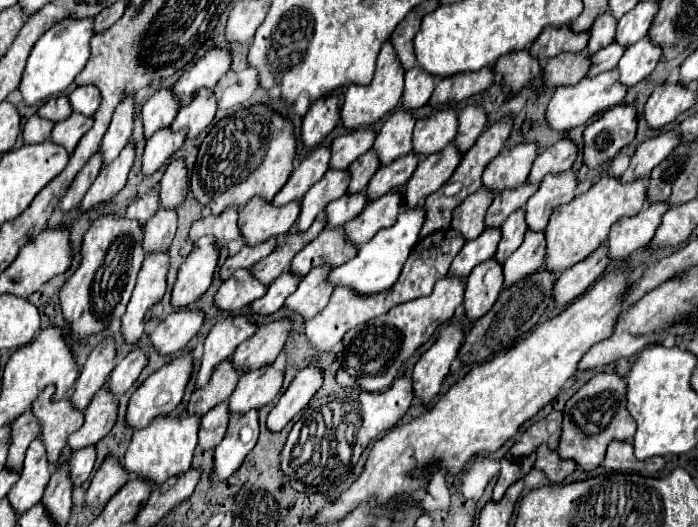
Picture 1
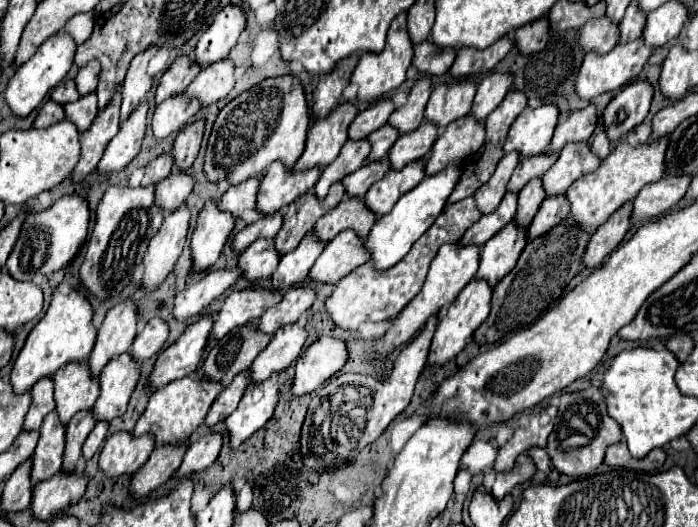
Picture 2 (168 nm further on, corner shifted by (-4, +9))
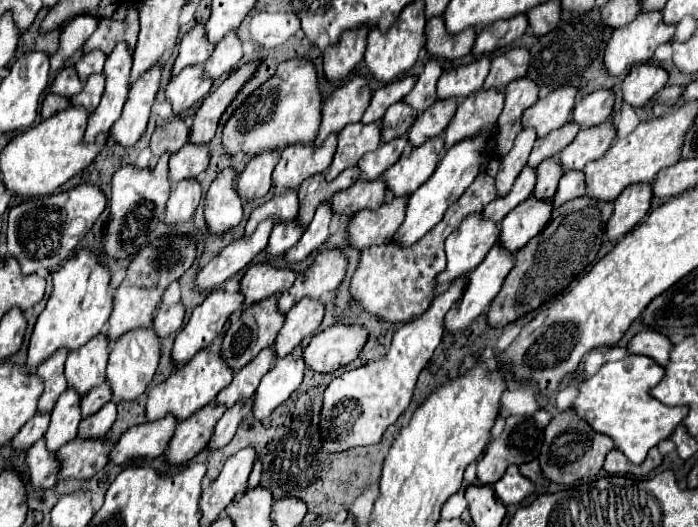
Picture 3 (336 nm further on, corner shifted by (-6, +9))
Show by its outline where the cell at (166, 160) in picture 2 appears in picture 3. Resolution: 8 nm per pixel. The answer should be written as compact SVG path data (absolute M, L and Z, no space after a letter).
M176 117L170 123L156 127L156 131L152 133L152 139L150 139L150 147L152 147L150 167L154 167L158 163L162 153L166 153L166 151L176 153L180 147L184 147L188 143L188 133L190 133L190 127L184 121L184 117Z

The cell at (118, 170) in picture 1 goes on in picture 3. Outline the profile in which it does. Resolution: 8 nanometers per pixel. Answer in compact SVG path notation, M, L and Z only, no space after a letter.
M158 63L158 67L152 67L150 71L146 71L146 75L142 75L142 79L138 79L138 83L132 83L128 101L124 103L124 109L122 109L122 115L118 117L118 123L114 123L114 127L110 129L110 133L114 135L114 139L120 145L132 147L146 131L150 107L158 93L160 75L162 75L162 63Z

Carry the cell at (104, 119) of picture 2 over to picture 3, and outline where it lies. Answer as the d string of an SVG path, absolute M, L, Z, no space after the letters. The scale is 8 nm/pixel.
M118 43L114 51L108 55L104 65L106 89L100 105L88 119L88 129L84 137L86 143L92 143L98 133L108 131L114 125L114 121L120 117L120 111L128 99L130 69L132 69L132 53L126 47L126 43Z

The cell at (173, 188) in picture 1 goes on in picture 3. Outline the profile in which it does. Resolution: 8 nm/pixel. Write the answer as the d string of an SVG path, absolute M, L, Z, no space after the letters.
M260 61L244 63L240 69L230 73L226 81L222 81L200 105L200 109L194 115L192 129L190 129L190 141L192 143L208 143L216 135L218 121L222 113L228 109L228 105L234 101L234 97L240 93L240 89L256 75Z

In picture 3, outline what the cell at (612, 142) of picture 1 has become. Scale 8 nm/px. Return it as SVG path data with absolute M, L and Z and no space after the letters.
M640 63L638 67L632 67L624 79L624 101L632 107L642 107L666 85L666 81L666 69L652 63Z

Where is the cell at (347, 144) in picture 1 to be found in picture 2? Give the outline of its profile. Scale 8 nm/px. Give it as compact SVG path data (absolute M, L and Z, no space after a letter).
M382 99L378 101L376 105L368 107L366 111L358 113L356 119L350 123L350 129L348 129L348 137L352 141L360 141L360 139L366 139L372 131L376 131L378 127L386 125L388 117L392 115L394 111L394 103L390 99Z

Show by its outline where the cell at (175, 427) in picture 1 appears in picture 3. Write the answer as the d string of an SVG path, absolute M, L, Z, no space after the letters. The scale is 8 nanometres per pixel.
M210 347L198 351L198 355L194 355L188 363L178 365L176 371L172 371L166 381L162 381L160 385L150 389L148 403L146 403L146 421L160 419L168 413L172 413L178 421L188 419L200 407L212 403L216 399L216 395L232 381L232 375L234 373L228 367L228 363L222 359L220 351L210 351Z

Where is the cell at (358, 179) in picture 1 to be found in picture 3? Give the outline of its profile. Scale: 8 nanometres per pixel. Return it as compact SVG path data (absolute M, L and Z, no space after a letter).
M398 101L388 107L384 119L382 119L382 139L390 141L400 135L406 135L416 119L416 111L412 107L406 107L404 101Z

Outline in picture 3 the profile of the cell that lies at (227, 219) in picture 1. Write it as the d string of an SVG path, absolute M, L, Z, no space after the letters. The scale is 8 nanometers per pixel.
M278 149L260 151L254 155L238 179L238 193L242 199L264 197L272 187L272 171L278 161Z

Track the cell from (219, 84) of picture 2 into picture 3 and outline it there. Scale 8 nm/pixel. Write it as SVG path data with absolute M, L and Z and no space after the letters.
M230 31L214 49L210 59L206 61L206 75L220 79L234 71L242 59L242 45L238 39L238 31Z

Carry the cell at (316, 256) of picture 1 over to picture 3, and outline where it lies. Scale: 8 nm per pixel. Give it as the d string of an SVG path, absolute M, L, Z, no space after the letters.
M378 177L376 181L358 179L356 183L350 185L350 189L334 195L332 207L336 215L342 213L350 215L360 209L376 209L386 199L386 193L388 191L386 191L386 183L382 183L382 177Z

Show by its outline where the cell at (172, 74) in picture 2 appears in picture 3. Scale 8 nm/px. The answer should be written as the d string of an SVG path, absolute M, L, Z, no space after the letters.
M196 23L180 41L180 53L176 57L172 75L178 75L186 65L204 63L212 51L214 51L214 43L206 39L204 23Z

